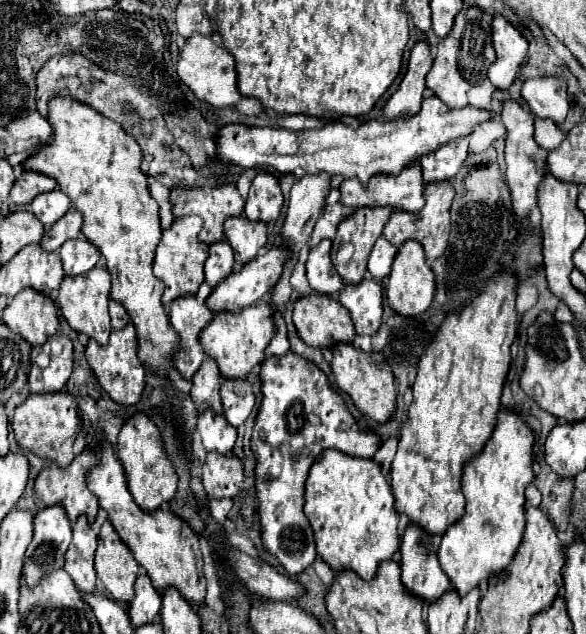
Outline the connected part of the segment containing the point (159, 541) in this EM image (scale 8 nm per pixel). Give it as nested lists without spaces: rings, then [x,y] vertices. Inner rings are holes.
[[[107,443],[101,445],[101,465],[97,465],[97,467],[93,467],[93,471],[89,471],[87,483],[89,483],[89,489],[97,495],[99,505],[109,513],[109,521],[115,527],[115,531],[119,533],[121,541],[131,549],[135,561],[151,577],[153,587],[157,591],[163,591],[163,589],[173,587],[189,603],[195,603],[197,607],[205,607],[205,575],[203,575],[203,555],[199,551],[199,537],[189,529],[189,525],[183,519],[179,519],[171,511],[157,509],[153,513],[145,513],[145,511],[141,511],[137,507],[137,503],[133,501],[133,497],[129,497],[129,489],[125,487],[125,475],[123,475],[121,463],[117,461],[117,455],[115,455],[115,451],[113,451],[111,445],[107,445]]]

